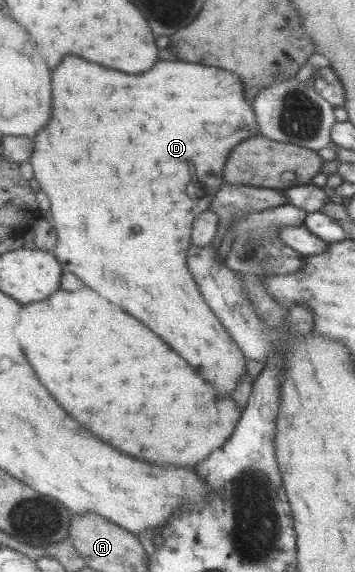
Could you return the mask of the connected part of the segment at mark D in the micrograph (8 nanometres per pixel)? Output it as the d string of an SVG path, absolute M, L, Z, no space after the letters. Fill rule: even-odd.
M66 55L58 63L58 67L52 71L52 113L50 113L50 121L48 121L48 125L44 125L44 129L38 131L38 135L33 135L33 152L27 159L27 162L30 163L33 169L33 178L39 184L39 189L50 200L49 209L51 210L52 225L54 226L57 239L51 252L60 264L62 271L78 275L78 279L82 279L82 283L88 285L92 291L100 293L100 297L112 301L122 311L126 311L128 315L132 315L134 319L144 323L150 331L154 331L172 351L178 349L176 353L206 383L210 383L210 387L216 391L218 397L226 397L243 378L243 375L246 373L246 366L244 366L245 357L236 347L230 334L212 313L208 304L203 300L193 277L188 271L186 252L187 247L191 244L191 227L194 218L208 209L212 197L224 183L222 175L220 175L220 165L224 165L228 151L236 143L240 143L242 139L258 135L259 133L256 121L254 121L252 106L242 97L242 87L243 85L238 75L224 71L224 69L218 69L218 67L208 67L208 65L194 65L194 63L179 60L158 60L157 63L154 63L154 67L150 67L150 71L142 71L138 75L126 75L122 71L110 71L110 69L98 67L94 63L86 63L84 59L78 59L74 55ZM206 125L216 125L216 127L222 125L222 131L206 131ZM204 157L206 157L206 165L210 167L210 171L206 173L206 181L204 181L204 171L200 171ZM156 191L158 191L158 197L166 195L166 199L174 199L174 201L138 201L138 199L152 199L156 195Z

